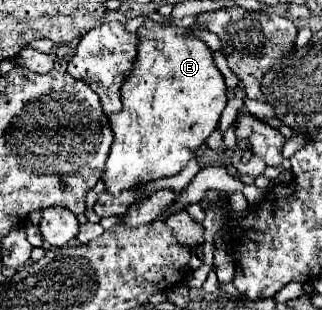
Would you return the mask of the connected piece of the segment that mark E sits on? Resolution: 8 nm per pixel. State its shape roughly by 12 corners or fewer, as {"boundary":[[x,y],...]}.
{"boundary":[[149,20],[109,116],[113,196],[179,174],[227,104],[211,50]]}

